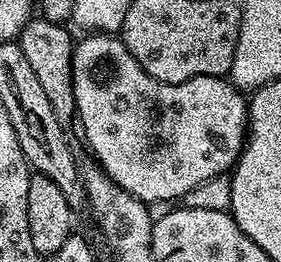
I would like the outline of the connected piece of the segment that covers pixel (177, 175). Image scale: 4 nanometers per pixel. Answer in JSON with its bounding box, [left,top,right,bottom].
[72,33,249,205]

